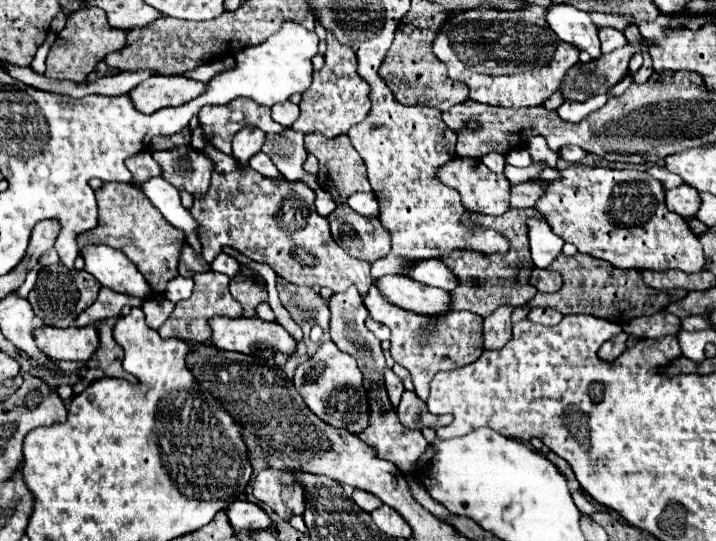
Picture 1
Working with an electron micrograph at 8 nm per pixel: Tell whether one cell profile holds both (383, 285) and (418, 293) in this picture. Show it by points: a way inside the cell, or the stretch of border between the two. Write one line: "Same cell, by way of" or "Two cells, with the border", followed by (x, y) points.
Same cell, by way of (401, 286)

